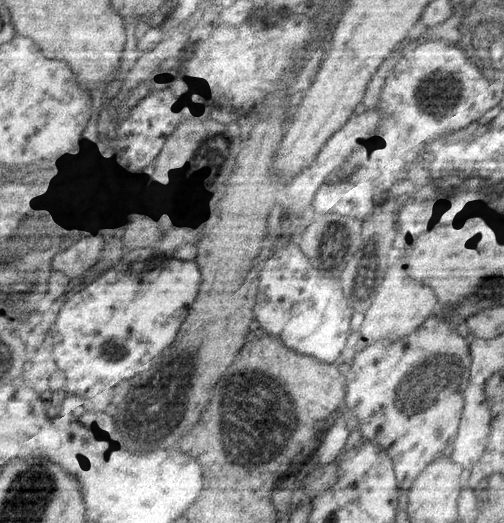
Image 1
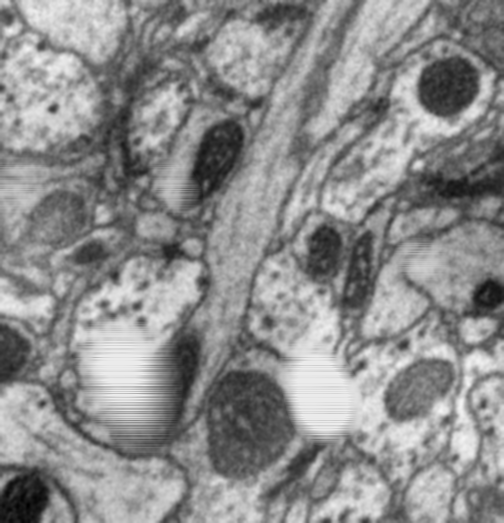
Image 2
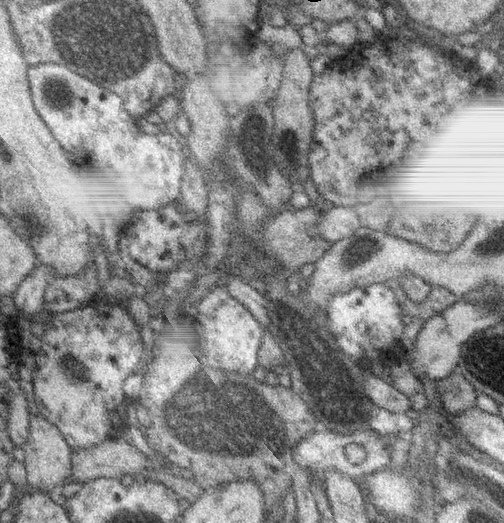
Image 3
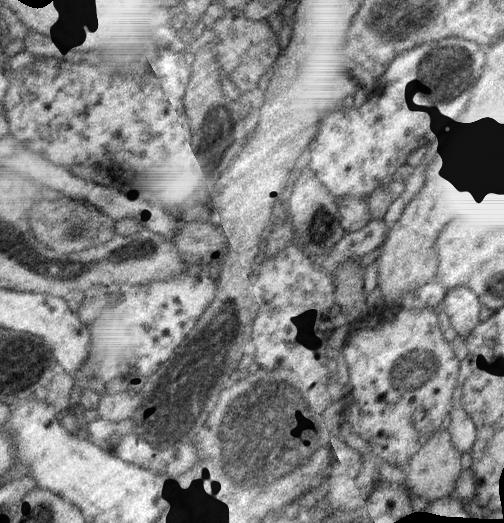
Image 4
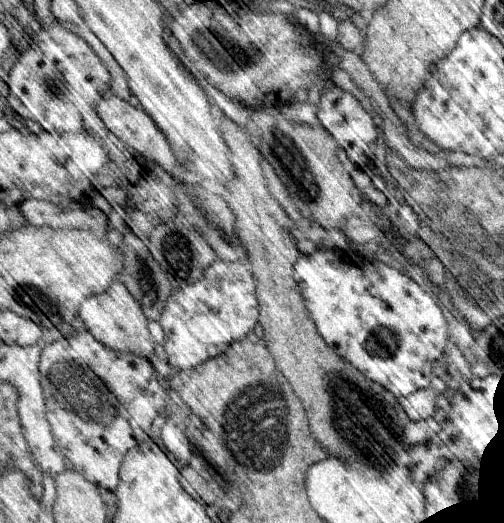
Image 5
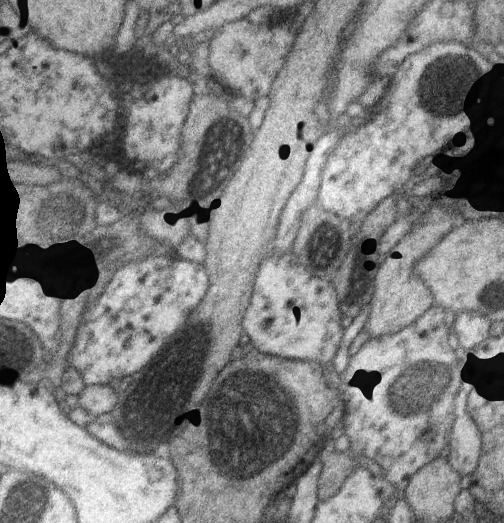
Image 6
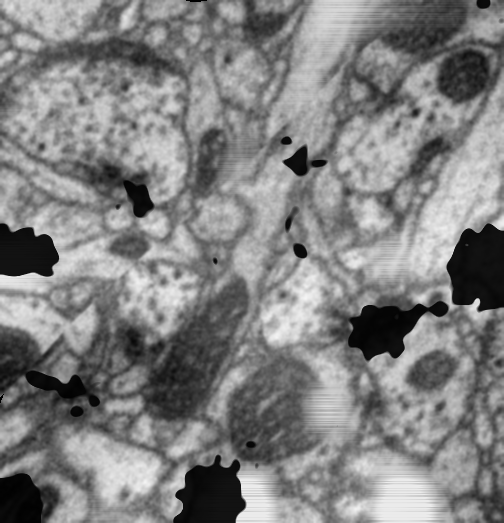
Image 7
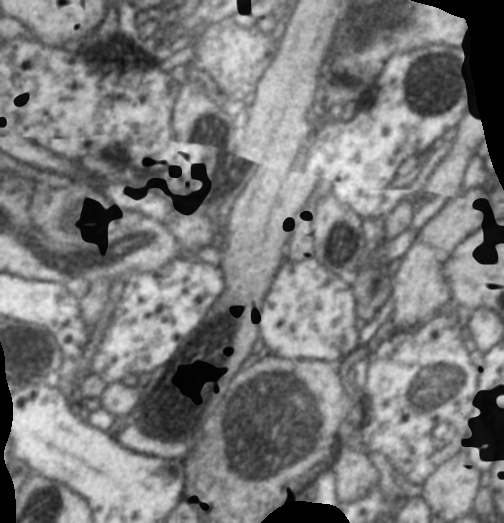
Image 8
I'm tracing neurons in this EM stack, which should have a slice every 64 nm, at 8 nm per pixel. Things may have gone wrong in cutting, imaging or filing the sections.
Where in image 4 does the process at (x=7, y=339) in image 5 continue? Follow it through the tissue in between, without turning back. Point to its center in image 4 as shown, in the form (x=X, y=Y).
(x=463, y=308)

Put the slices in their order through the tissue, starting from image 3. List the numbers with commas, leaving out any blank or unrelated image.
3, 7, 4, 8, 6, 2, 1, 5

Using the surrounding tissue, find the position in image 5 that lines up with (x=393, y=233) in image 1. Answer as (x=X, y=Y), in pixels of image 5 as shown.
(x=119, y=240)

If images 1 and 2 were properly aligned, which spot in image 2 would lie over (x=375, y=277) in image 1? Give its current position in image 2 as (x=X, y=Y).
(x=366, y=284)

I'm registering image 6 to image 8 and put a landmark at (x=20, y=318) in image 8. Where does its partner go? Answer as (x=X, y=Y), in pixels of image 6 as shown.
(x=5, y=316)

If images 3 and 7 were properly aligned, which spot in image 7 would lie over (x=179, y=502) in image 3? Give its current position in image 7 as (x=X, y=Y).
(x=326, y=502)

